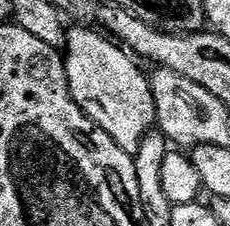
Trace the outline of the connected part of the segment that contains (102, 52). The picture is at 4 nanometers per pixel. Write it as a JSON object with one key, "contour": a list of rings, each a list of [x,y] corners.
{"contour":[[[74,28],[67,32],[64,60],[70,94],[88,117],[112,135],[116,147],[133,155],[158,119],[150,79],[145,72],[142,74],[143,66],[123,46],[98,33]]]}

